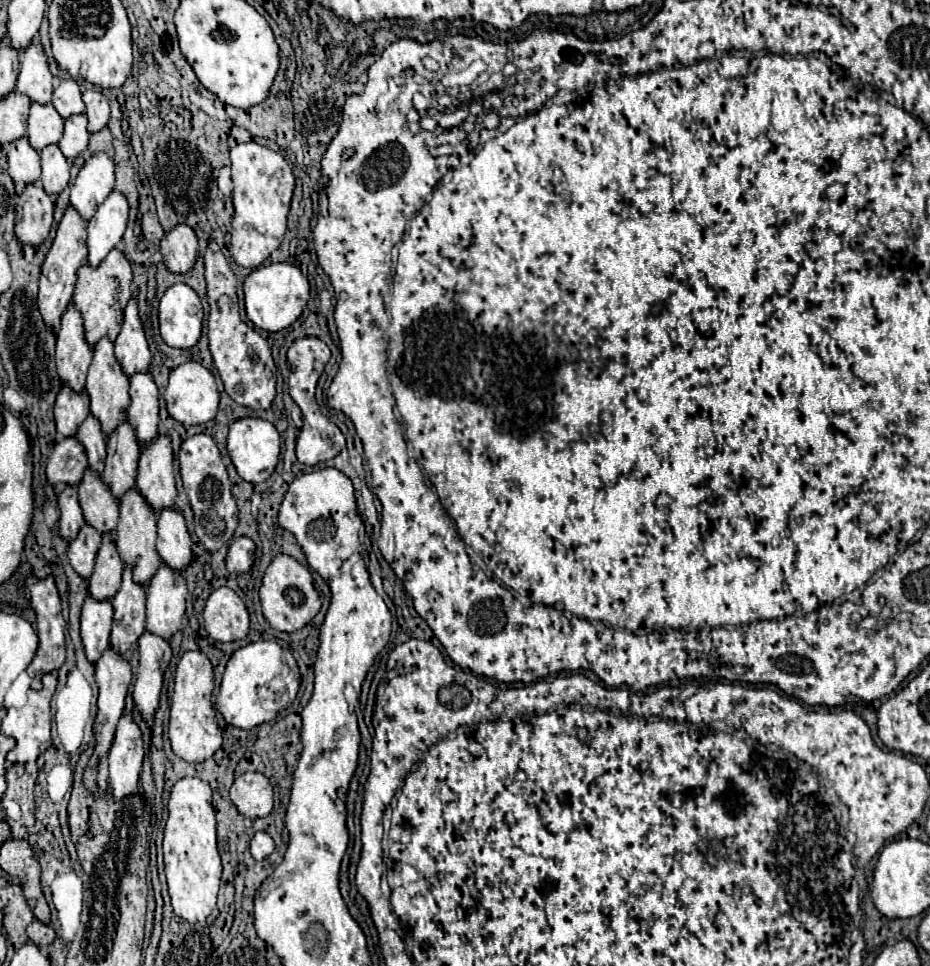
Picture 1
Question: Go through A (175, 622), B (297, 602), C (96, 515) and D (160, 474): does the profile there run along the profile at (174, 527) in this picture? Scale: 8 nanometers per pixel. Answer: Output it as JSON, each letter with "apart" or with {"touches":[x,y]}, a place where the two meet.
{"A":{"touches":[172,568]},"B":"apart","C":"apart","D":{"touches":[165,508]}}

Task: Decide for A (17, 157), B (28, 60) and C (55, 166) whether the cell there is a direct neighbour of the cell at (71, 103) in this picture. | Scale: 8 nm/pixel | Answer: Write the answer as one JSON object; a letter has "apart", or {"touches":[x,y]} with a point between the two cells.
{"A":"apart","B":{"touches":[52,92]},"C":"apart"}

